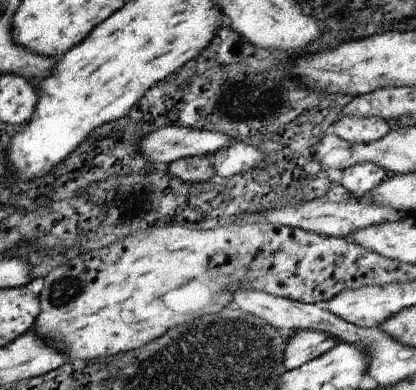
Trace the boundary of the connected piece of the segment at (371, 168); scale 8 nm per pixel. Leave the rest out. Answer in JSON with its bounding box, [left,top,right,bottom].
[341,163,389,199]

